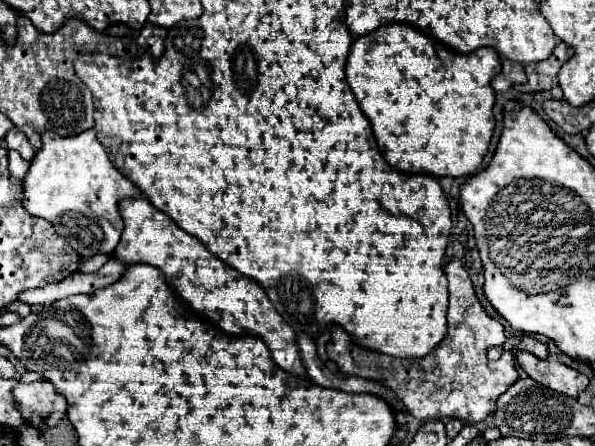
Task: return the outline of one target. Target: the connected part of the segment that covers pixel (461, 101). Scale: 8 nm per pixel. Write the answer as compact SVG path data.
M389 24L359 36L351 46L345 68L347 82L371 122L383 158L399 172L431 174L437 178L469 176L481 166L495 128L495 122L491 122L495 92L489 82L499 70L501 58L493 48L481 48L463 56L439 46L439 42L409 24Z

